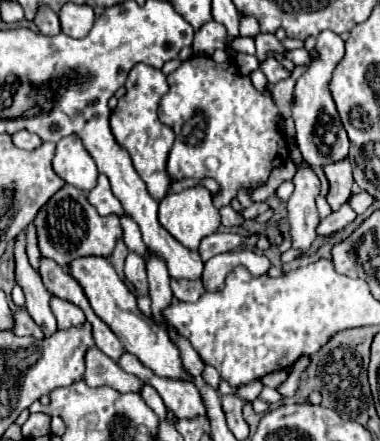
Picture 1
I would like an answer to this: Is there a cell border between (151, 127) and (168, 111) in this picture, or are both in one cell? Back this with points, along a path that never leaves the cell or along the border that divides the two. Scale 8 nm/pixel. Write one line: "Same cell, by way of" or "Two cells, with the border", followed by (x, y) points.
Two cells, with the border (167, 76), (170, 90), (167, 95), (162, 97), (157, 114), (160, 121), (175, 133), (175, 141), (170, 149), (166, 163), (166, 171), (170, 179)

